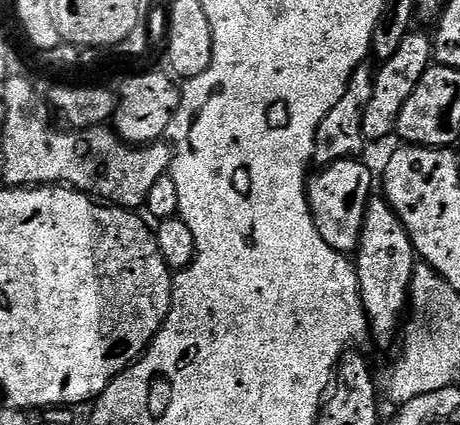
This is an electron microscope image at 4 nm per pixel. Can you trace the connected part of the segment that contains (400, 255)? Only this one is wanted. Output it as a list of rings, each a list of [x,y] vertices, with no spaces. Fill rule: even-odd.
[[[372,198],[367,202],[365,222],[361,230],[359,246],[353,256],[355,273],[359,279],[359,293],[363,312],[367,315],[370,335],[387,340],[401,328],[399,315],[409,308],[411,279],[415,277],[417,253],[405,226],[397,214],[387,205],[386,199]],[[379,199],[379,200],[378,200]],[[399,328],[399,329],[398,329]]]

